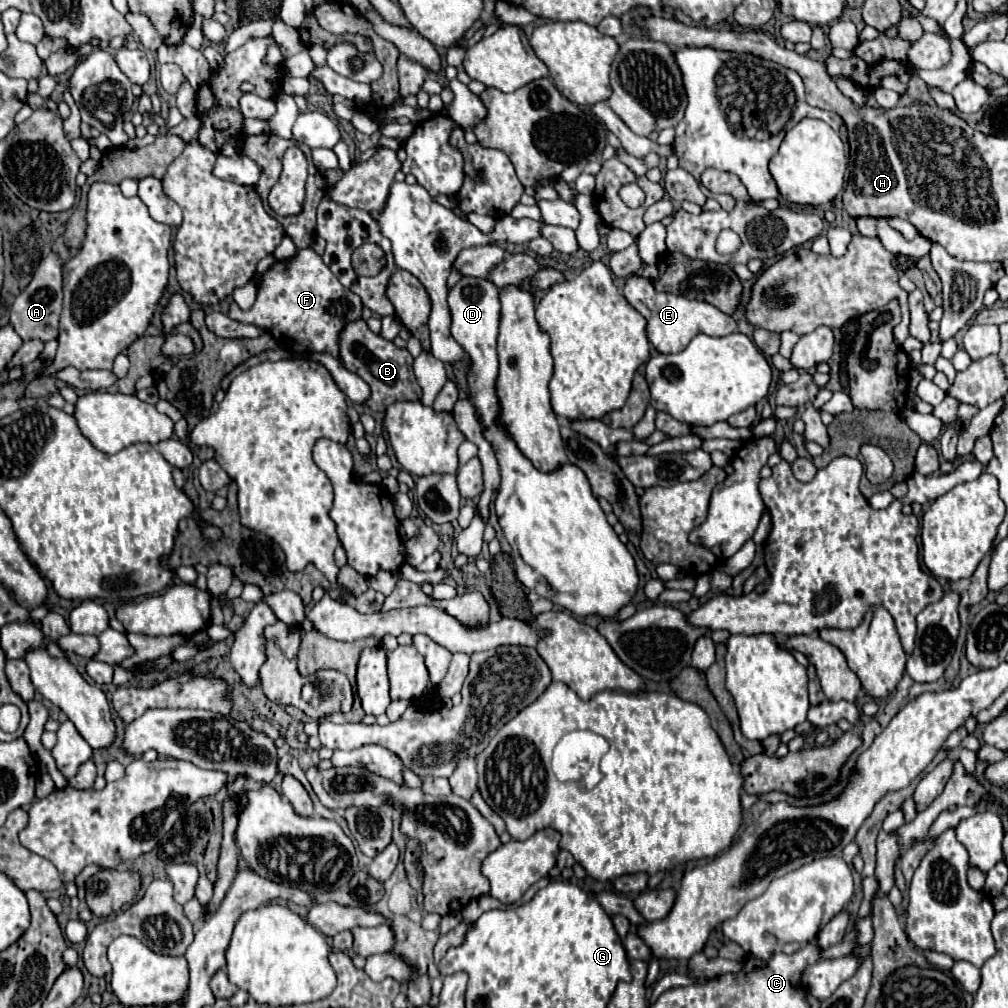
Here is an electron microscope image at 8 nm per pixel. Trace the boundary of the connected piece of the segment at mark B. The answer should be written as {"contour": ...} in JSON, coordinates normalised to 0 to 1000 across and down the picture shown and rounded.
{"contour":[[[361,316],[343,320],[341,326],[337,328],[335,340],[337,340],[337,358],[341,360],[341,364],[357,372],[367,382],[367,394],[363,402],[369,408],[381,410],[383,400],[387,402],[393,396],[415,398],[419,394],[417,382],[413,380],[413,374],[409,370],[409,352],[405,350],[405,346],[399,346],[397,350],[397,346],[389,338],[383,338],[381,334],[369,330]]]}

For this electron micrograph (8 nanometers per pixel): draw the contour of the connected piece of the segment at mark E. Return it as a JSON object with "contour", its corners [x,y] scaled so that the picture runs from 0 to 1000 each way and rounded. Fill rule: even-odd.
{"contour":[[[627,273],[625,277],[621,277],[619,295],[641,316],[641,320],[643,320],[641,322],[643,338],[655,350],[673,350],[673,348],[677,348],[687,338],[687,334],[690,330],[716,334],[716,332],[724,332],[724,330],[730,328],[730,318],[724,313],[710,307],[708,303],[704,303],[700,299],[687,299],[687,297],[677,295],[677,293],[653,291],[649,287],[647,279],[637,275],[637,273]]]}

